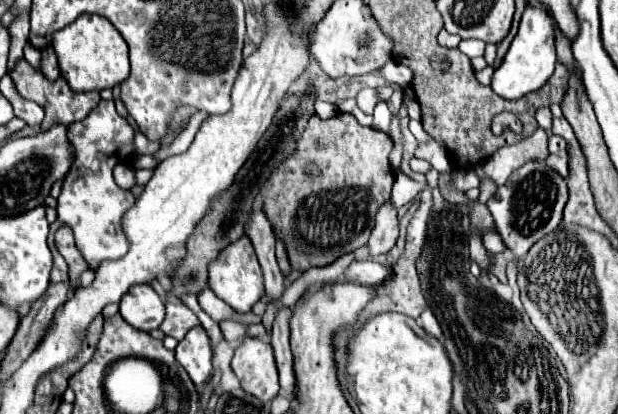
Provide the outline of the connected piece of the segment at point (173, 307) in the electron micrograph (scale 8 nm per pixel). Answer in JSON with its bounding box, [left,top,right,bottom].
[161,300,199,340]

